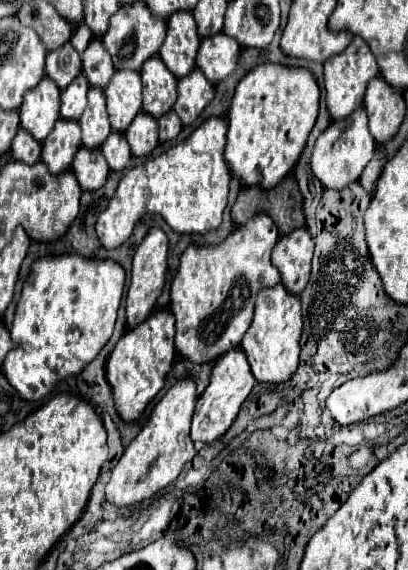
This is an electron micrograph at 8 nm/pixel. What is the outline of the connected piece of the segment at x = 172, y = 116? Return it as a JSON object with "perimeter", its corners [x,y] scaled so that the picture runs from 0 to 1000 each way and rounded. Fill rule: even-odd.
{"perimeter":[[[424,193],[409,196],[409,200],[400,200],[385,211],[385,218],[390,218],[390,246],[395,249],[409,249],[409,246],[434,242],[434,235],[444,228],[444,211],[434,207],[434,200]]]}

